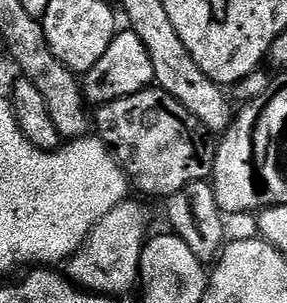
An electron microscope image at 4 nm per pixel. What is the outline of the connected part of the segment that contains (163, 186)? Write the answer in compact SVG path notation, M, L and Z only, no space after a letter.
M147 89L101 104L93 112L92 127L126 172L127 180L159 201L175 195L184 185L209 180L214 174L214 151L206 140L207 132L167 91Z

